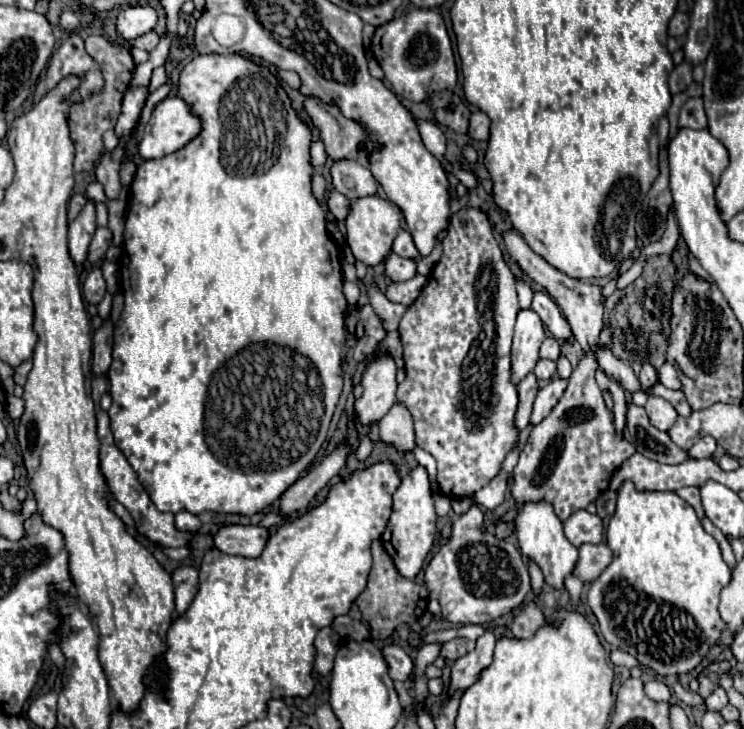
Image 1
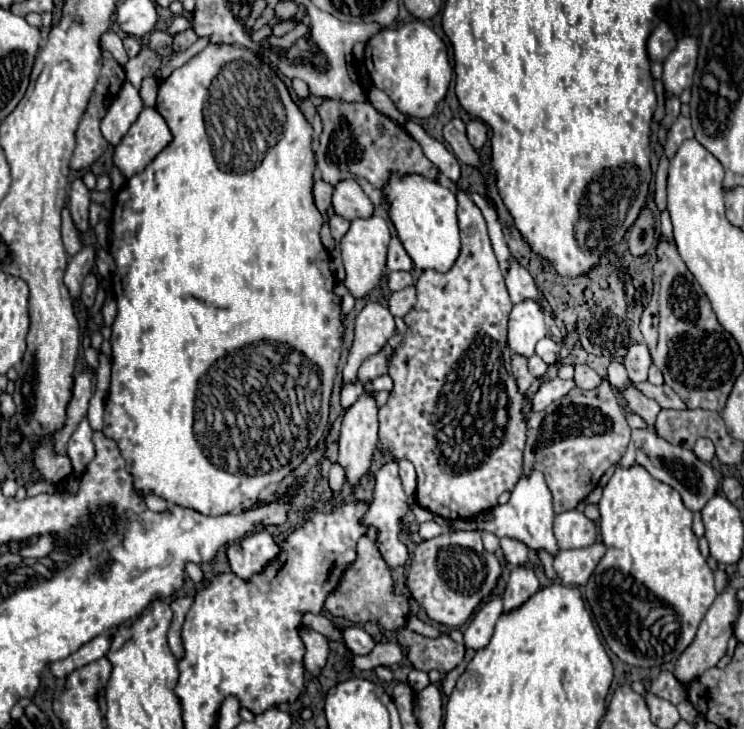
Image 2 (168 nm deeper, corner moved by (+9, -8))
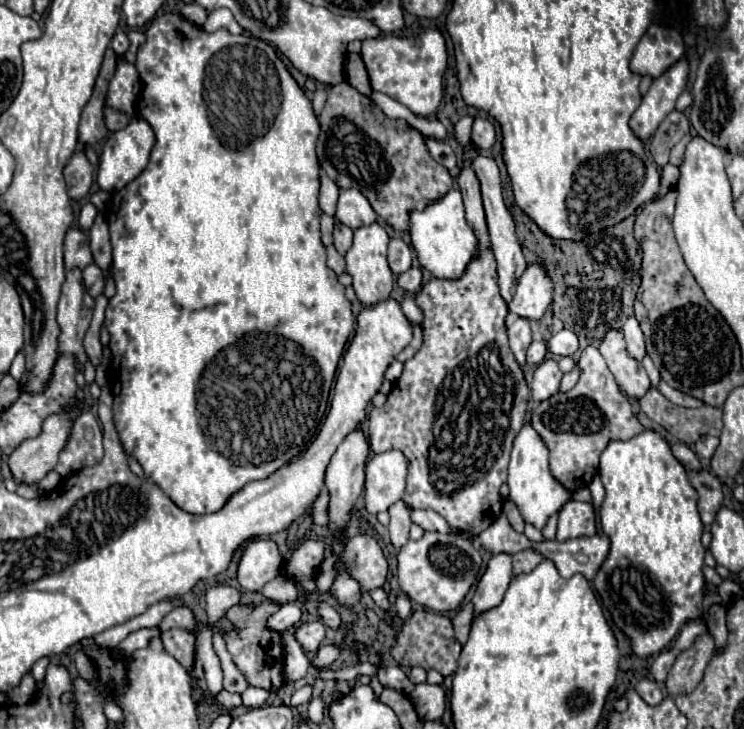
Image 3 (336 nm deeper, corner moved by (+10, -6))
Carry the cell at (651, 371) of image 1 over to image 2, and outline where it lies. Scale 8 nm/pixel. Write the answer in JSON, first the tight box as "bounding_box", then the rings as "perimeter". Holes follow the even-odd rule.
{"bounding_box":[625,344,651,382],"perimeter":[[[633,344],[625,356],[625,370],[631,382],[645,382],[651,368],[651,354],[645,344]]]}

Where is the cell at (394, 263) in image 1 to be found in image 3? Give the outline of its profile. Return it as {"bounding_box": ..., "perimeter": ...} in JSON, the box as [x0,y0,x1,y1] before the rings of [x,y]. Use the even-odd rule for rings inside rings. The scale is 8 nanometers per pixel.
{"bounding_box":[398,268,424,294],"perimeter":[[[410,268],[410,270],[406,270],[404,274],[398,276],[398,286],[404,288],[406,292],[416,294],[420,290],[420,286],[422,286],[422,278],[424,276],[422,276],[420,268]]]}

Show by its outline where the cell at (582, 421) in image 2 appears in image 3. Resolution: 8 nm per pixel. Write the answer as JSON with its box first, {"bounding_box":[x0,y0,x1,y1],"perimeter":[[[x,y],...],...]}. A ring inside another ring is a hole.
{"bounding_box":[532,346,644,492],"perimeter":[[[594,346],[584,348],[578,360],[578,368],[580,378],[570,392],[550,396],[532,412],[532,426],[544,438],[550,450],[552,476],[570,492],[590,484],[598,470],[598,458],[612,438],[628,440],[644,430],[632,412],[630,398],[620,390],[620,386],[616,386],[616,380],[602,360],[599,350]]]}

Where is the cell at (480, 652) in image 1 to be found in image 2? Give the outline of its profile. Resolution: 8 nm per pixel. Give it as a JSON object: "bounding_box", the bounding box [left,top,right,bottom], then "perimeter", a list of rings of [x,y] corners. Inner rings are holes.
{"bounding_box":[465,596,503,650],"perimeter":[[[493,596],[491,600],[487,600],[479,612],[473,616],[473,620],[469,622],[467,630],[465,630],[465,648],[471,648],[471,650],[483,650],[491,636],[493,636],[493,628],[499,620],[503,612],[503,604],[501,604],[501,596]]]}

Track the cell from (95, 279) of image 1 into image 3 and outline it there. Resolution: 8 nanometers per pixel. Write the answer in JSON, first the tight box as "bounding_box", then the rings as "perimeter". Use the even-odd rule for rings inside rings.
{"bounding_box":[82,264,104,298],"perimeter":[[[88,264],[82,270],[82,278],[84,278],[88,294],[92,294],[92,298],[96,298],[104,292],[104,272],[96,264]]]}

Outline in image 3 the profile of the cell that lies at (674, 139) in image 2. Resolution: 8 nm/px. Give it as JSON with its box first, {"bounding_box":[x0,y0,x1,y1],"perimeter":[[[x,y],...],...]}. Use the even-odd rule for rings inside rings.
{"bounding_box":[670,134,690,166],"perimeter":[[[686,134],[674,148],[672,148],[672,152],[670,152],[670,162],[672,164],[676,164],[676,166],[680,166],[682,164],[682,160],[684,160],[684,150],[686,150],[686,144],[690,142],[690,134]]]}

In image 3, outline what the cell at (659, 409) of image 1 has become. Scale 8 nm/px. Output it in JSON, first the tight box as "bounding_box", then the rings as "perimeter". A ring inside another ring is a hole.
{"bounding_box":[598,328,650,398],"perimeter":[[[610,328],[604,336],[604,340],[600,342],[598,350],[604,356],[610,372],[614,374],[614,378],[616,378],[618,386],[624,390],[624,394],[630,398],[642,398],[646,394],[646,390],[650,388],[650,380],[648,380],[644,366],[628,354],[622,332]]]}

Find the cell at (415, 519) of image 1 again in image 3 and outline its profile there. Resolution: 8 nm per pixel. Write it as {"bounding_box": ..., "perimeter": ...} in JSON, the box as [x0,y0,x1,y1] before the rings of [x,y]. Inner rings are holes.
{"bounding_box":[366,450,408,514],"perimeter":[[[400,450],[374,454],[366,462],[366,510],[378,514],[404,496],[408,460]]]}

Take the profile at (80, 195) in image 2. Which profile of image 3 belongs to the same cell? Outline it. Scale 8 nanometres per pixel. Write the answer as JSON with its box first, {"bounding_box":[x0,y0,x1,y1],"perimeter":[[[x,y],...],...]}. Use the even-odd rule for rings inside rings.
{"bounding_box":[64,150,94,200],"perimeter":[[[82,150],[74,152],[74,156],[66,162],[64,178],[68,184],[70,198],[78,200],[78,198],[84,198],[88,194],[92,180],[94,180],[94,168],[90,166],[90,162]]]}

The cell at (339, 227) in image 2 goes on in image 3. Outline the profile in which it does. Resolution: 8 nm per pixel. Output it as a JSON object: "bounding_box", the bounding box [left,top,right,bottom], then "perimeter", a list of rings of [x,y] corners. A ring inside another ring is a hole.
{"bounding_box":[334,222,352,254],"perimeter":[[[336,222],[336,228],[334,228],[334,246],[338,250],[338,254],[346,254],[352,246],[352,230],[340,222]]]}

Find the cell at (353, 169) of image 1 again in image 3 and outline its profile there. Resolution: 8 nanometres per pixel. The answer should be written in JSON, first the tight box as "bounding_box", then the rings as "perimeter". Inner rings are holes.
{"bounding_box":[336,190,378,230],"perimeter":[[[340,190],[336,218],[352,230],[370,226],[378,220],[376,212],[372,210],[370,202],[360,194],[360,190]]]}

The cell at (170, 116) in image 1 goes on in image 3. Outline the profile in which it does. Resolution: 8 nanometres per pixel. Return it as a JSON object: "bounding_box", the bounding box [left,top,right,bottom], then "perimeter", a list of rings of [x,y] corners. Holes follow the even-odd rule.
{"bounding_box":[96,118,156,192],"perimeter":[[[134,118],[126,128],[112,132],[106,138],[102,154],[100,154],[100,164],[98,164],[98,174],[96,174],[96,182],[100,190],[116,192],[116,190],[122,190],[128,182],[132,182],[132,178],[136,178],[148,164],[154,142],[156,138],[152,134],[152,128],[142,118]]]}

